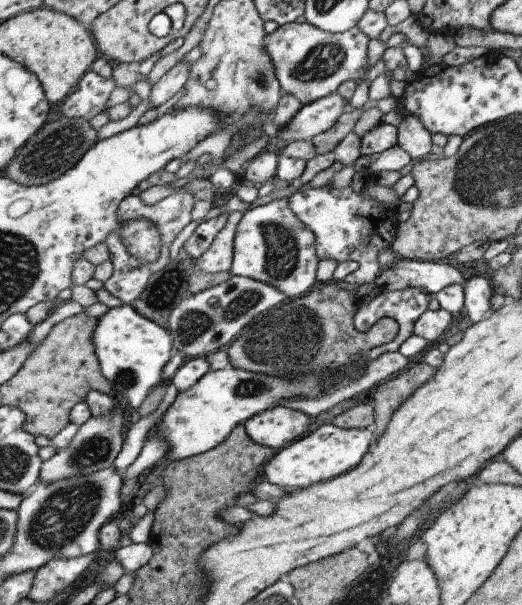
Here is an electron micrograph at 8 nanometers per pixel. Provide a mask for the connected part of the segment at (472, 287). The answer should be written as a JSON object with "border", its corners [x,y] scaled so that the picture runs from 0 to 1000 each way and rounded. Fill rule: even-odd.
{"border":[[[906,455],[895,461],[889,473],[893,486],[891,511],[906,534],[916,534],[941,516],[939,493],[944,488],[943,476],[921,455]]]}

